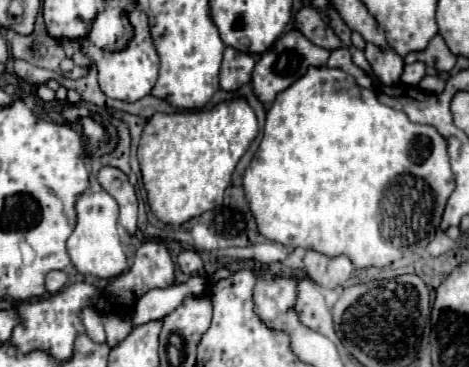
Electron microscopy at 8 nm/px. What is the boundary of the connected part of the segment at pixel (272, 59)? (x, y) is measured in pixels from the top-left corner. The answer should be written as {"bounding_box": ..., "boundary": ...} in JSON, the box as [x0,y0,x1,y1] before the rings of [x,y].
{"bounding_box":[253,30,329,102],"boundary":[[[299,30],[285,32],[265,54],[259,56],[255,70],[253,70],[253,88],[261,102],[273,102],[279,92],[283,92],[287,86],[291,86],[295,80],[299,80],[307,68],[311,66],[325,66],[329,58],[329,50],[323,50],[315,44],[311,44]]]}

